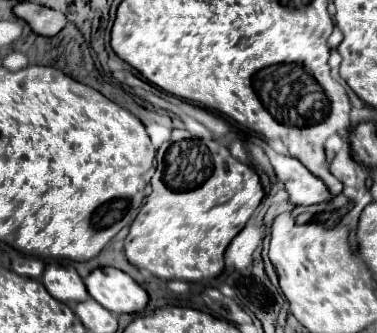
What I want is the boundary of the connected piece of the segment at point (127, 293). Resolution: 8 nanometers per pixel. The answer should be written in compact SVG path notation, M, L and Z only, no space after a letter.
M114 267L94 269L84 283L88 293L112 313L140 313L148 303L148 293L130 275Z

